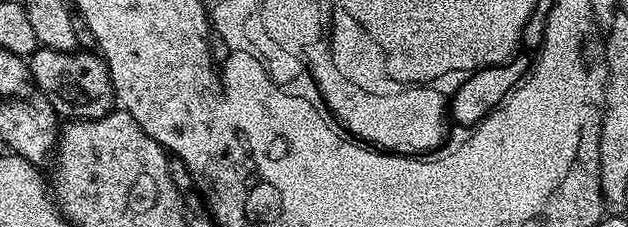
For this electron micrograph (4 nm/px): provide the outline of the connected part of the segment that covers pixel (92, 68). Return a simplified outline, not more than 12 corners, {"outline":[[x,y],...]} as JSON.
{"outline":[[40,47],[28,59],[62,119],[116,107],[98,53]]}

